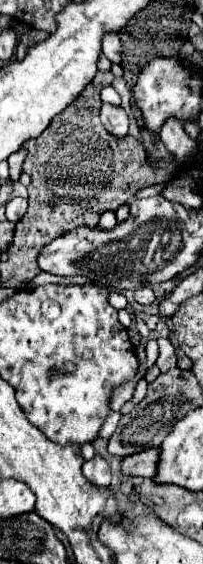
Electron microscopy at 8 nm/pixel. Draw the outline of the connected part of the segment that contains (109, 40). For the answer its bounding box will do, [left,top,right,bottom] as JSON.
[103,33,121,63]

